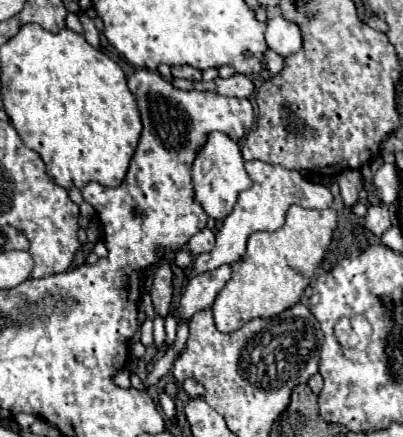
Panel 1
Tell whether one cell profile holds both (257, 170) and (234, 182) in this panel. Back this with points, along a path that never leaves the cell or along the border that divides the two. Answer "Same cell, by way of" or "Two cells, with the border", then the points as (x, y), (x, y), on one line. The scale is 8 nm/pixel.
Two cells, with the border (219, 223), (232, 213), (240, 192), (253, 186), (252, 179), (248, 176), (244, 166), (245, 161)

